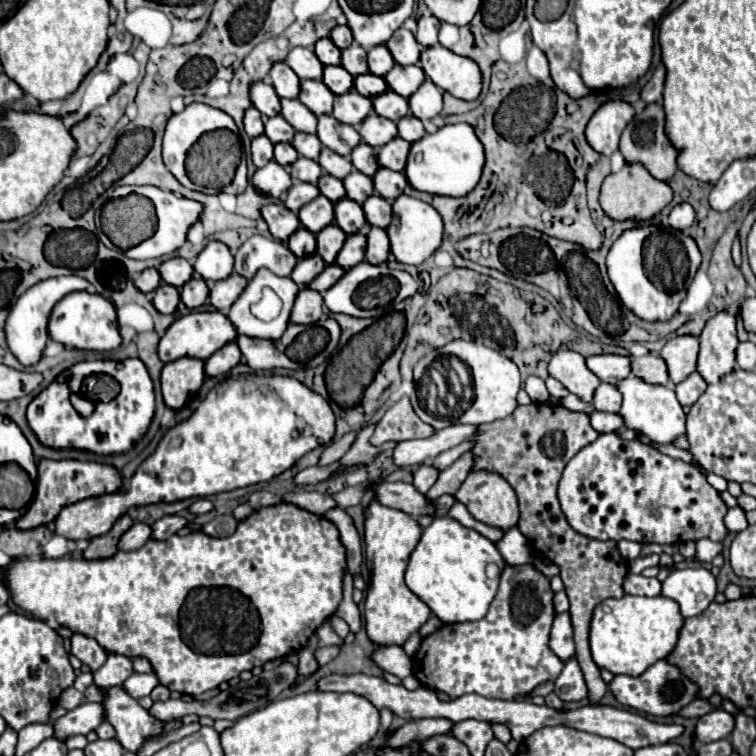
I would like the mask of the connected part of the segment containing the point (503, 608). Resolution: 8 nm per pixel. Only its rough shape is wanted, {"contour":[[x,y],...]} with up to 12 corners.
{"contour":[[506,566],[488,614],[444,624],[412,658],[452,700],[512,700],[556,680],[554,592]]}

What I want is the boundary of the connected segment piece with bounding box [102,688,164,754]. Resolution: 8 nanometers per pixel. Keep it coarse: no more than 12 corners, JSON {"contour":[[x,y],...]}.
{"contour":[[122,688],[102,704],[116,740],[138,754],[164,722]]}

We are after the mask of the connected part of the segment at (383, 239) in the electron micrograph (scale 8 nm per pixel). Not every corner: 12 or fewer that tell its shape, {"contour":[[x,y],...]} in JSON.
{"contour":[[370,226],[366,260],[382,264],[388,260],[390,244],[386,230]]}

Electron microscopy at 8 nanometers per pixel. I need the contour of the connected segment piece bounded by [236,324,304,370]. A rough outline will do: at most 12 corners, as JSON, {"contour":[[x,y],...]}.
{"contour":[[288,324],[280,340],[238,336],[252,370],[298,368],[286,346],[304,330]]}

